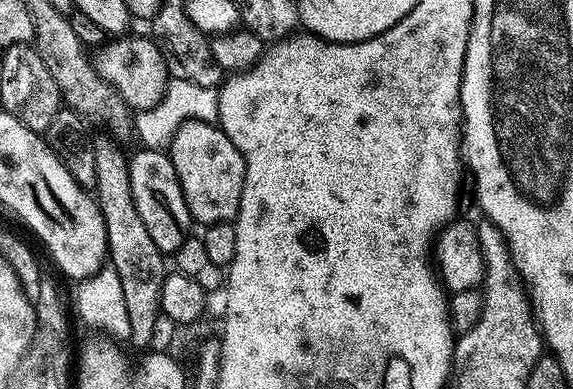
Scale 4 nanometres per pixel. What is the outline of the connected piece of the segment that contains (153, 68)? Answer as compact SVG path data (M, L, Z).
M122 34L110 39L92 53L91 59L97 73L123 97L128 107L145 111L160 102L171 77L157 41L148 35L131 35Z

